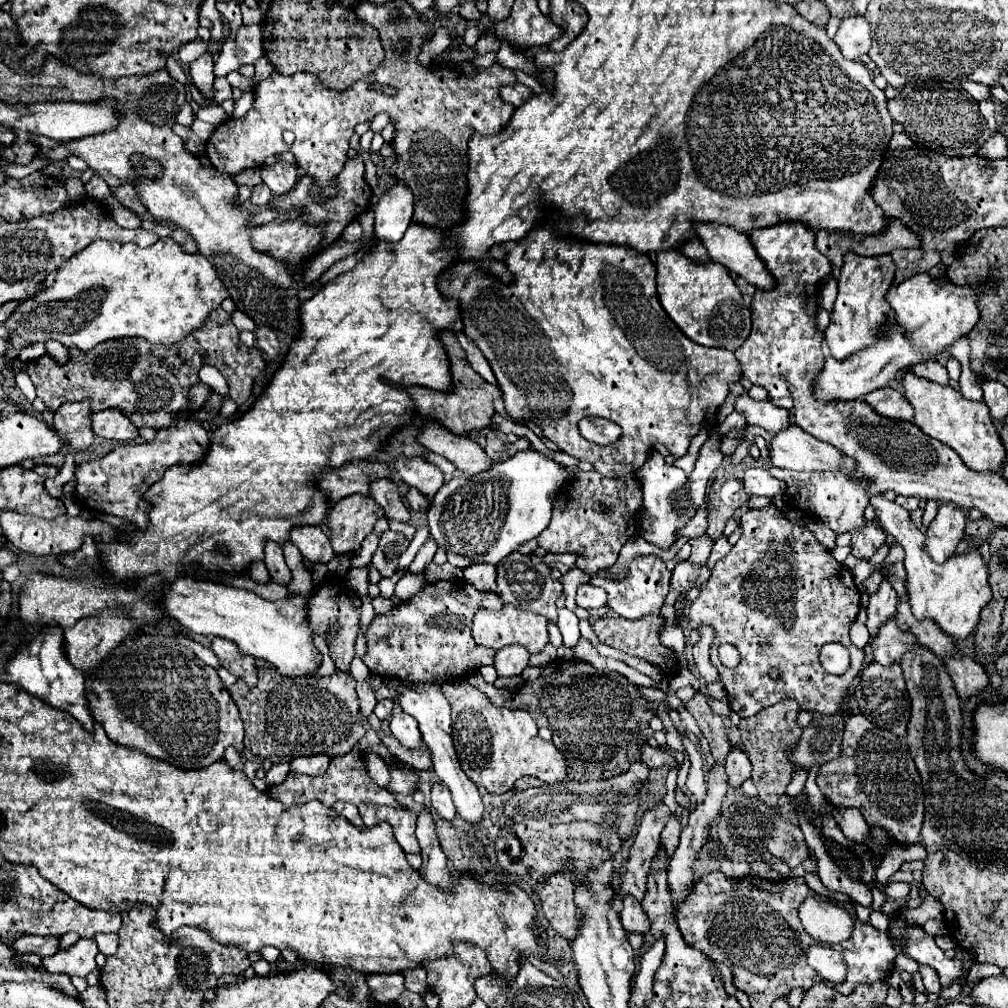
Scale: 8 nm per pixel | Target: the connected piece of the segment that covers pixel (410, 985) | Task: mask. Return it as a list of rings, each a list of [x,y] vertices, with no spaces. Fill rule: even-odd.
[[[416,967],[416,969],[410,969],[410,971],[404,971],[404,977],[406,977],[406,989],[410,989],[410,991],[414,991],[418,995],[424,995],[428,991],[424,967]]]

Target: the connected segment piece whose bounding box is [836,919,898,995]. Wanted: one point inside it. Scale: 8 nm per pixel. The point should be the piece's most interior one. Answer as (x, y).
(869, 955)

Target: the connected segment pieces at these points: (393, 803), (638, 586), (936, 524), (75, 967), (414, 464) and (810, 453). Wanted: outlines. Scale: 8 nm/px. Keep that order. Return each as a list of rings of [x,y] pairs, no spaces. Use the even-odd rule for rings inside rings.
[[[352,749],[346,755],[334,757],[330,761],[330,767],[324,775],[320,777],[310,777],[310,775],[294,775],[290,773],[286,781],[282,781],[280,785],[272,785],[268,789],[268,795],[282,801],[284,805],[292,807],[292,805],[302,805],[308,803],[312,799],[320,799],[326,807],[332,807],[336,801],[348,801],[348,803],[374,803],[374,805],[390,805],[390,807],[398,807],[400,803],[396,801],[396,797],[392,793],[388,793],[384,787],[376,785],[366,771],[366,763],[364,763],[364,755],[358,749]]]
[[[648,555],[648,557],[638,557],[636,561],[630,563],[628,567],[628,575],[624,581],[612,581],[610,575],[606,575],[604,569],[596,571],[592,577],[592,585],[604,587],[608,593],[608,607],[618,613],[620,617],[626,619],[642,619],[646,615],[658,615],[666,595],[670,591],[670,577],[672,577],[672,569],[662,563],[656,555]]]
[[[942,503],[938,515],[926,529],[926,551],[936,563],[944,563],[954,555],[956,545],[964,537],[966,513],[954,503]]]
[[[80,939],[66,951],[58,951],[52,957],[42,957],[42,967],[48,973],[64,973],[70,977],[88,977],[92,971],[98,969],[94,957],[98,947],[94,939]]]
[[[400,455],[394,461],[394,469],[406,485],[416,487],[426,497],[432,497],[444,485],[444,473],[420,457]]]
[[[794,423],[772,437],[770,461],[774,467],[792,471],[844,469],[850,475],[854,467],[854,461],[836,451],[836,447],[808,435]]]

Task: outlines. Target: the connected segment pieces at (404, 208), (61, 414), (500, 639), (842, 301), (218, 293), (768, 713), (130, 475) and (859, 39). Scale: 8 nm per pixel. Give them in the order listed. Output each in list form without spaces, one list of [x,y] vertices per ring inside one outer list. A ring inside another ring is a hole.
[[[396,183],[376,205],[374,235],[376,241],[400,241],[412,223],[414,199],[408,187]]]
[[[74,401],[64,403],[54,413],[54,427],[68,443],[72,453],[86,449],[92,445],[96,433],[92,431],[92,411],[90,401]]]
[[[504,605],[500,611],[488,611],[480,609],[476,611],[472,619],[472,637],[478,645],[502,649],[506,645],[522,645],[530,653],[540,653],[542,647],[548,643],[548,631],[546,631],[546,619],[542,615],[532,615],[528,611],[516,611],[516,607]]]
[[[856,253],[844,255],[842,273],[838,279],[838,299],[832,309],[830,325],[824,331],[824,339],[828,339],[828,347],[834,359],[842,361],[874,341],[878,325],[884,323],[884,319],[888,319],[890,315],[886,293],[892,287],[894,271],[896,265],[890,255],[882,257],[860,257]]]
[[[162,237],[144,249],[136,243],[94,241],[64,263],[62,269],[48,275],[46,291],[26,299],[4,325],[12,331],[10,343],[18,349],[36,341],[44,343],[48,339],[56,339],[64,347],[90,351],[94,345],[118,337],[144,337],[150,343],[174,345],[186,339],[192,331],[198,331],[204,325],[204,319],[208,319],[208,315],[220,307],[226,297],[228,291],[222,283],[218,283],[216,269],[210,261],[200,253],[186,253],[170,237]]]
[[[782,699],[778,705],[766,707],[764,711],[758,711],[754,717],[742,719],[738,729],[742,733],[742,745],[752,761],[752,781],[758,789],[758,795],[768,805],[778,805],[782,795],[786,793],[786,787],[794,775],[792,761],[788,759],[788,751],[796,747],[796,739],[802,735],[802,727],[798,725],[798,713],[800,707],[794,699]]]
[[[178,419],[176,425],[160,429],[158,437],[150,443],[138,445],[120,445],[112,453],[86,461],[76,467],[76,491],[74,497],[82,507],[96,509],[100,513],[108,513],[114,517],[124,517],[132,521],[140,531],[148,527],[148,511],[150,503],[144,499],[144,493],[162,479],[164,471],[172,465],[194,465],[200,463],[210,447],[210,439],[206,429],[192,419]]]
[[[848,17],[842,19],[840,29],[834,37],[834,41],[838,43],[838,47],[842,49],[842,55],[846,59],[860,59],[862,55],[868,53],[872,39],[870,39],[870,23],[866,17]]]

